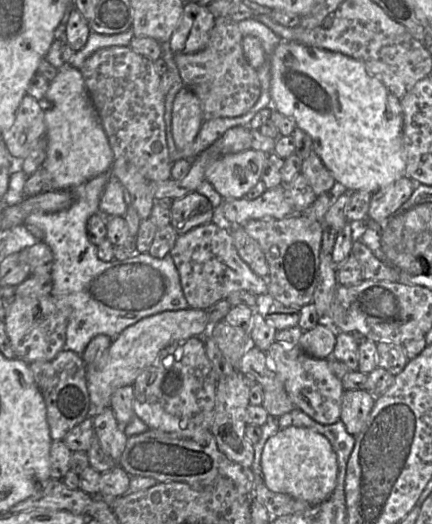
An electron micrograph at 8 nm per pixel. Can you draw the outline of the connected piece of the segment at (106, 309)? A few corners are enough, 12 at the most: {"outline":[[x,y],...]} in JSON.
{"outline":[[109,178],[24,222],[53,253],[64,349],[189,308],[170,254],[104,262],[88,238]]}

